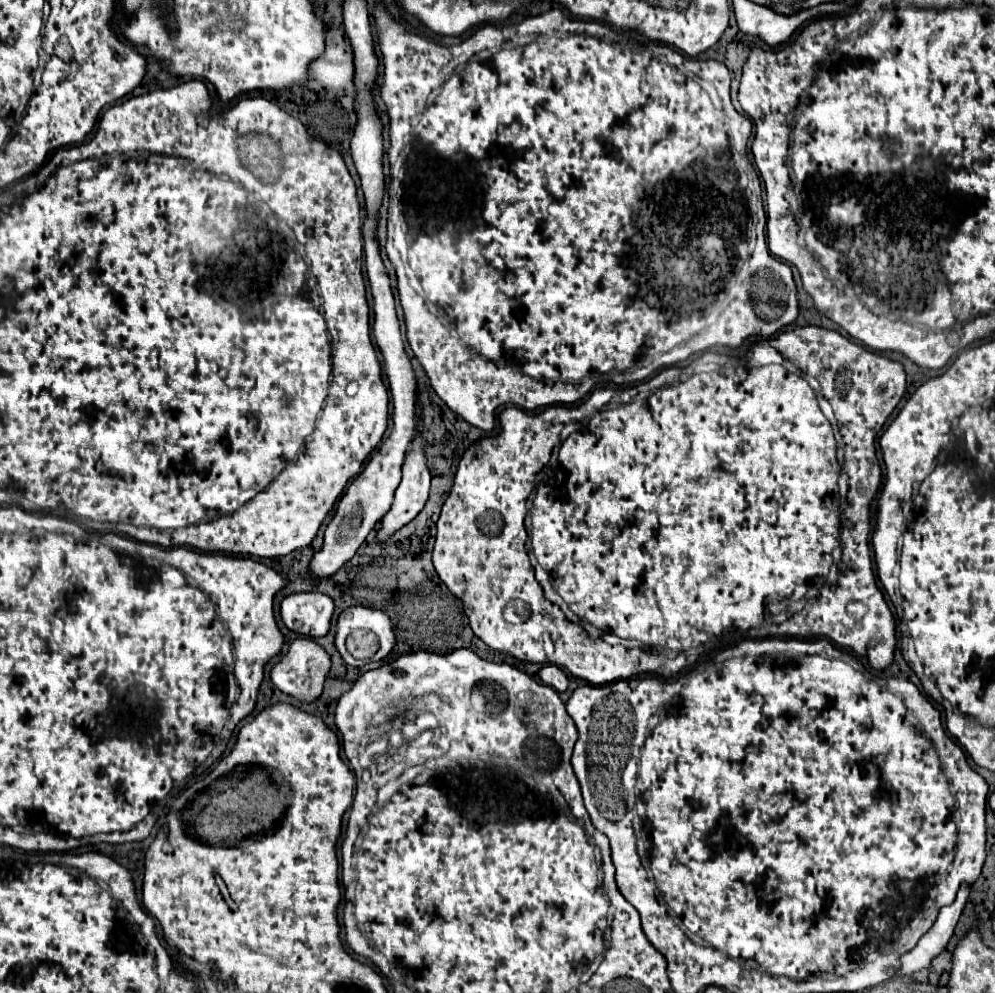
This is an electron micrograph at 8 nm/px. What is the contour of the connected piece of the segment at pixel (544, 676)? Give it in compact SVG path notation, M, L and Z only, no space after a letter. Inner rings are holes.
M545 664L539 670L539 678L543 680L543 684L555 688L557 692L565 692L567 686L569 686L569 680L567 680L565 672L559 666L553 666L553 664Z

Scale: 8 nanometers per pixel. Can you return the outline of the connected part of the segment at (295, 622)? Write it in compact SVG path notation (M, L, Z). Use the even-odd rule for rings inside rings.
M321 592L291 594L281 602L283 624L291 632L309 638L321 638L329 634L333 610L333 600Z

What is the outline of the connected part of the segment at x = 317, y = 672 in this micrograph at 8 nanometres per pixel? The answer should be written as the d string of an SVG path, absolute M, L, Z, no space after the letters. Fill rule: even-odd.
M299 638L299 640L295 640L291 644L291 648L283 656L283 660L273 666L271 680L283 694L295 696L295 700L299 700L299 702L313 702L313 700L317 700L321 696L323 682L325 682L329 670L331 670L329 654L319 644L315 644L313 640Z

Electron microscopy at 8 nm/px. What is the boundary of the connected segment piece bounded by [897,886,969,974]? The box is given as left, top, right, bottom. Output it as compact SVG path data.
M961 886L955 902L941 908L933 928L919 940L919 944L911 952L907 952L901 958L901 970L897 970L897 974L913 974L913 972L923 970L931 964L931 960L947 946L949 938L953 936L955 924L963 912L967 896L969 896L969 888Z

